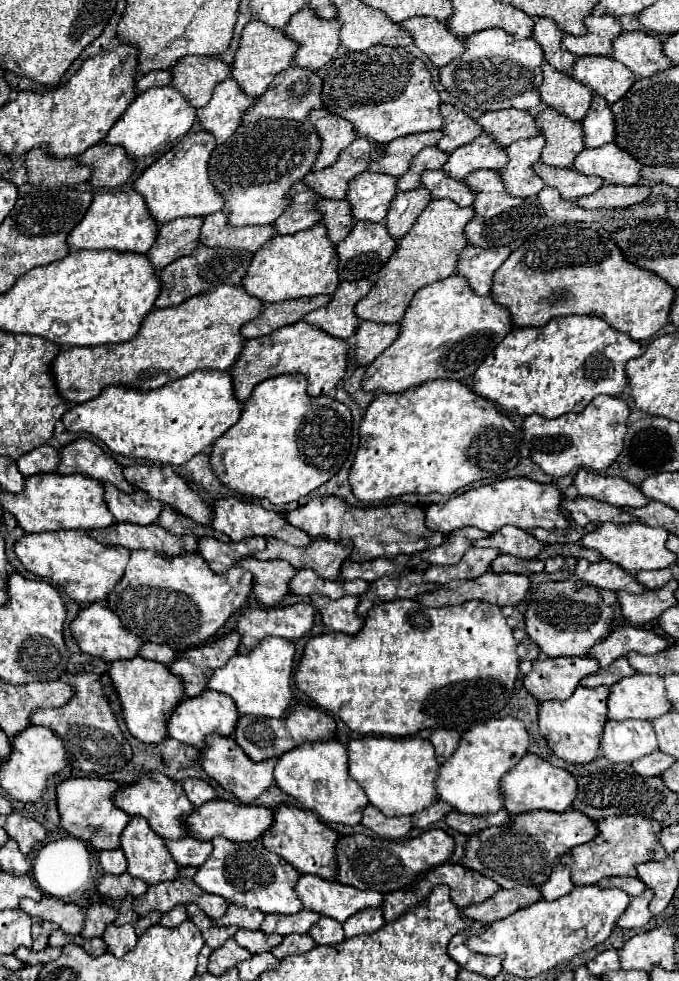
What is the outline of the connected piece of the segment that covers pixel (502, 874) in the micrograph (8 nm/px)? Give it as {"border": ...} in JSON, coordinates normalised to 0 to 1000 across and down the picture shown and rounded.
{"border":[[[837,825],[831,829],[784,827],[757,831],[745,843],[719,843],[701,851],[692,851],[686,859],[686,874],[677,880],[713,890],[742,906],[766,902],[795,904],[807,898],[813,886],[825,880],[831,870],[848,861],[872,857],[875,853],[881,853],[878,839],[848,825]]]}

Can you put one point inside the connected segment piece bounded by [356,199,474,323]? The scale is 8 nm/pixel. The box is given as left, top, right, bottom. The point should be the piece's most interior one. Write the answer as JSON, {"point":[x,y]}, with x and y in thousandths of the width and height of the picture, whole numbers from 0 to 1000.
{"point":[630,257]}

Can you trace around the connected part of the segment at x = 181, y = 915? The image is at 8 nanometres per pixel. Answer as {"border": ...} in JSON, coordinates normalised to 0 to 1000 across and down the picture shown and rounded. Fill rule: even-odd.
{"border":[[[259,923],[253,929],[242,931],[236,937],[236,943],[242,945],[262,945],[265,941],[271,941],[277,937],[277,929],[271,923]]]}

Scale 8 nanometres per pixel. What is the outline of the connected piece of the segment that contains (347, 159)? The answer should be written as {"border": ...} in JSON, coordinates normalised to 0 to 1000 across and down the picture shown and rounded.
{"border":[[[530,140],[501,156],[498,164],[489,170],[454,176],[454,180],[448,180],[448,187],[454,187],[454,191],[471,203],[507,203],[513,185],[539,174],[542,166],[560,158],[563,148],[548,148]]]}

